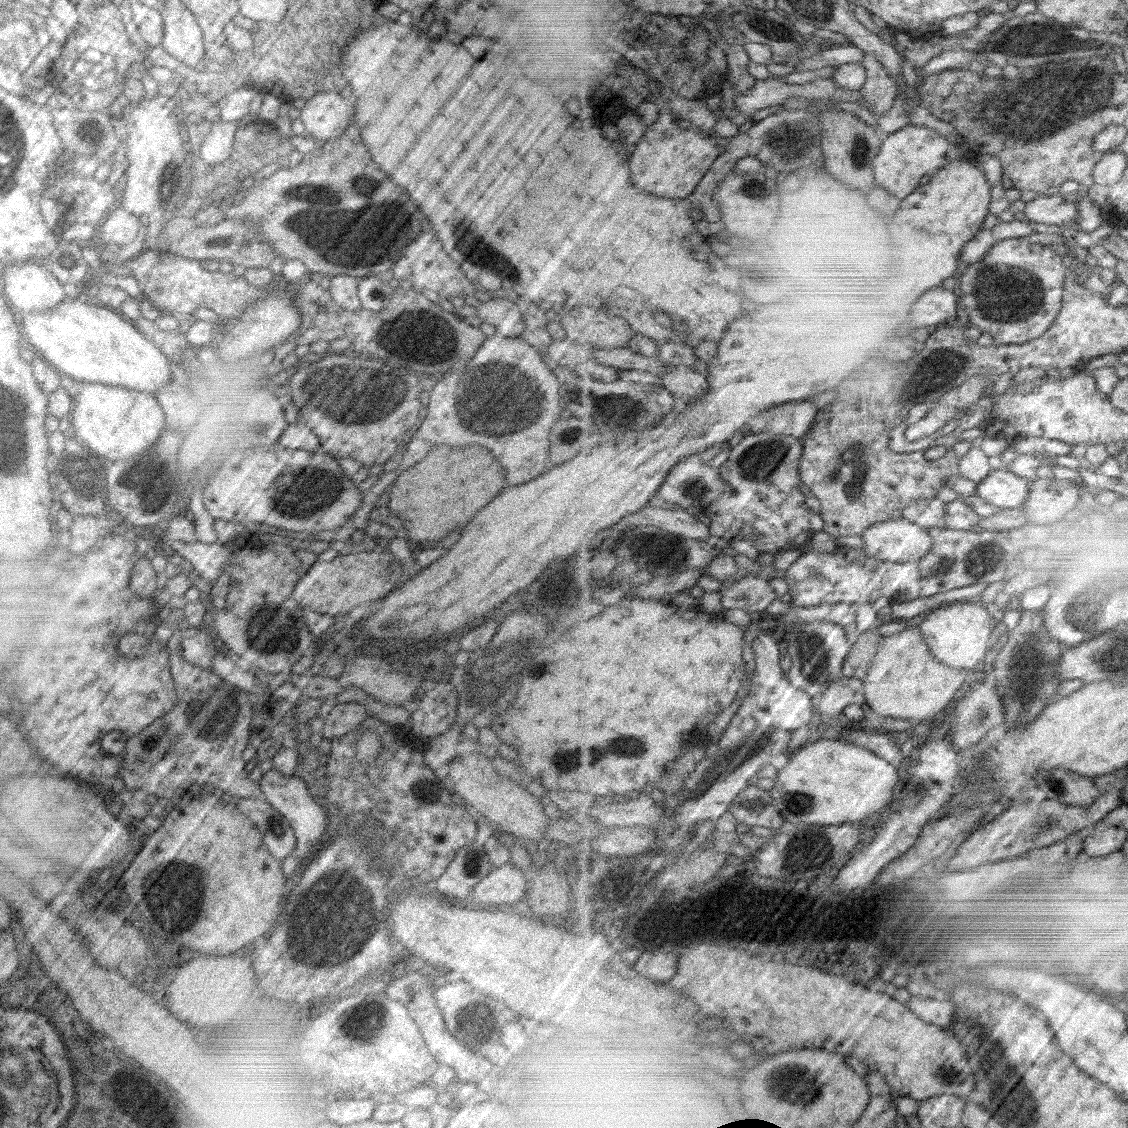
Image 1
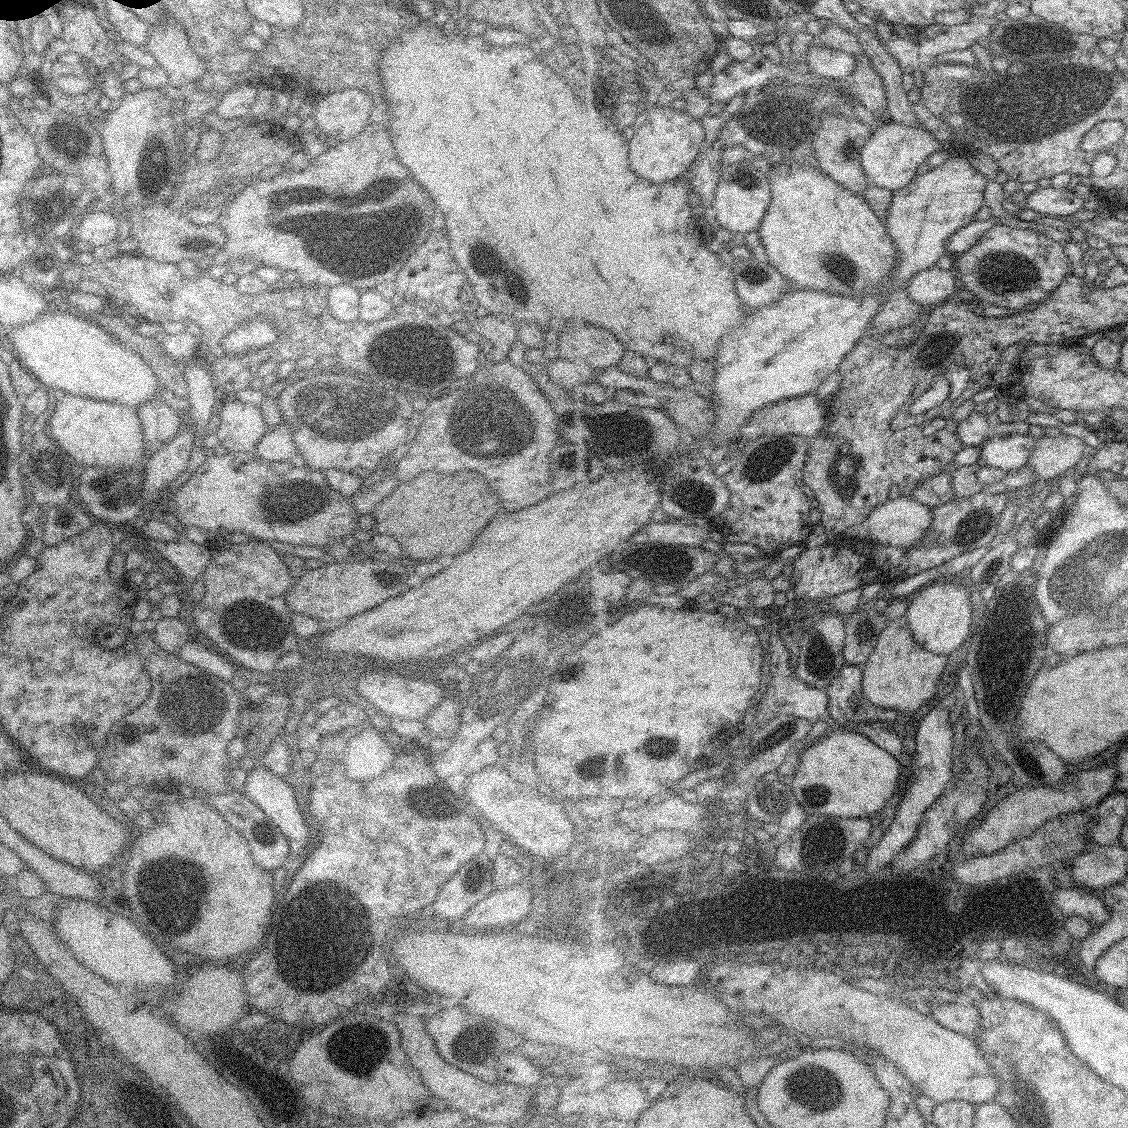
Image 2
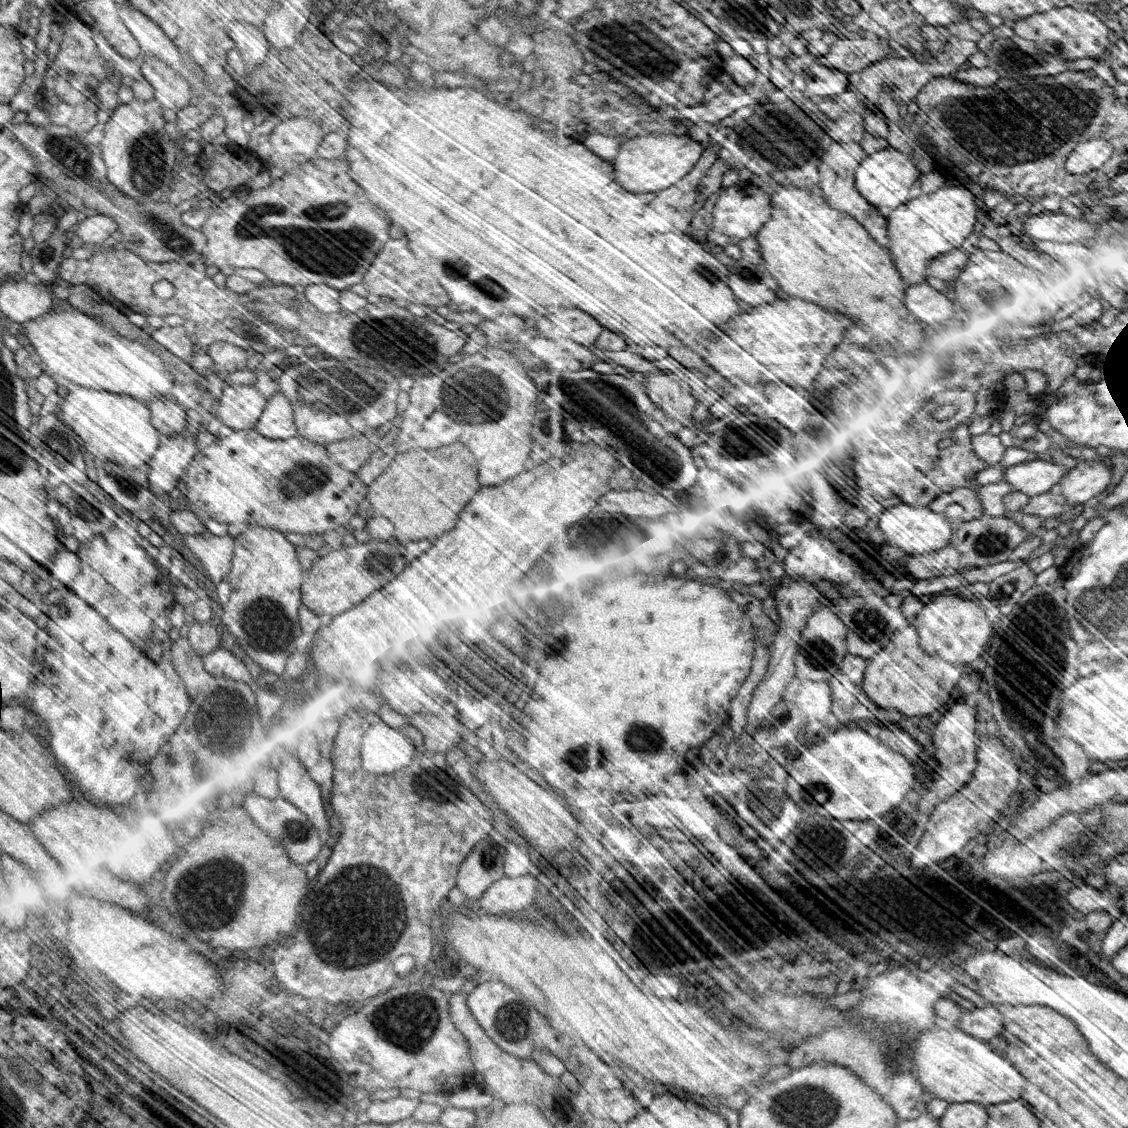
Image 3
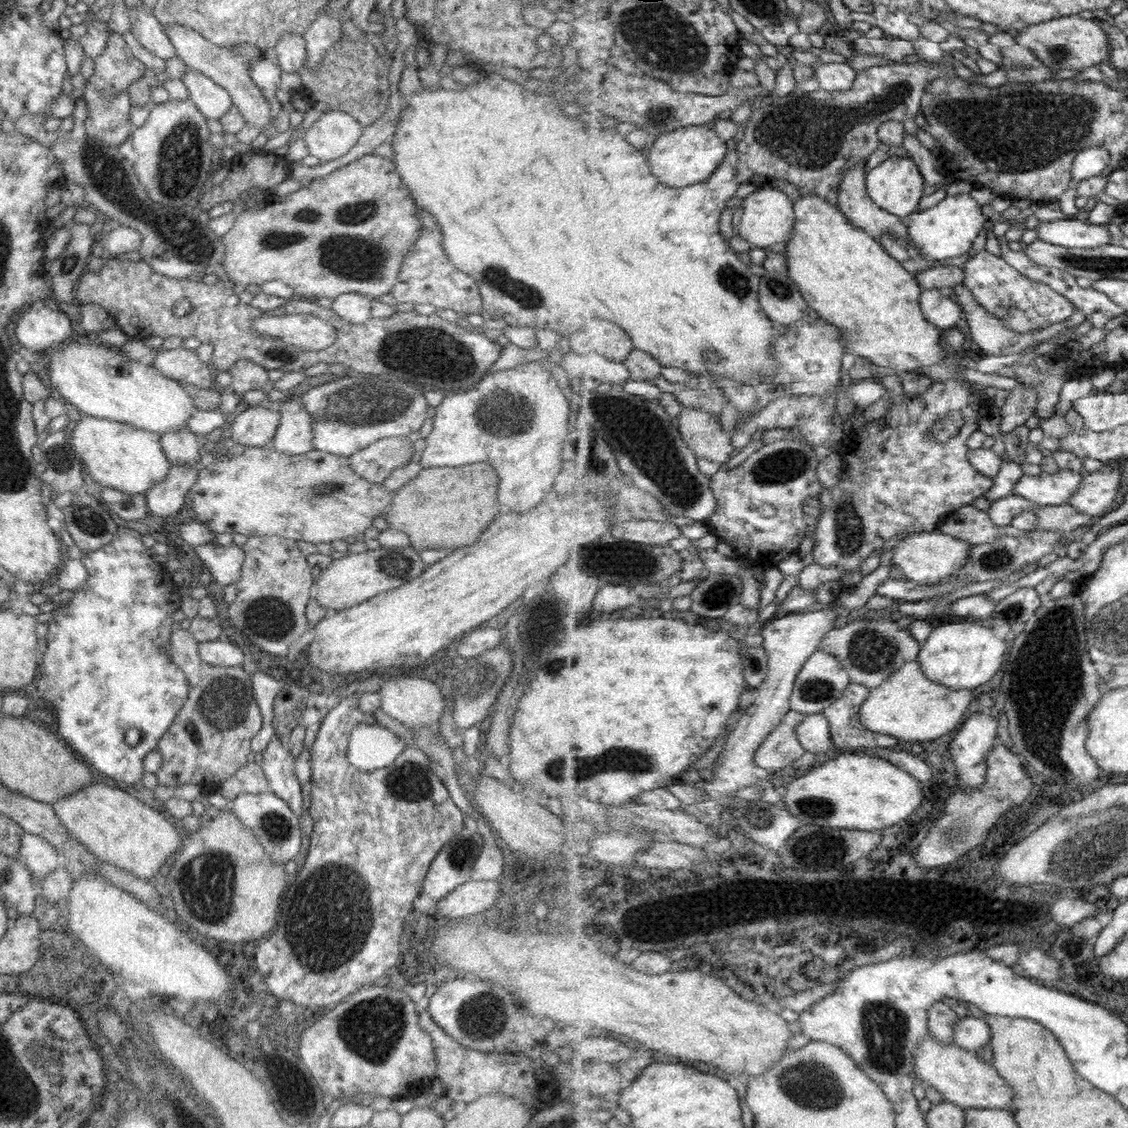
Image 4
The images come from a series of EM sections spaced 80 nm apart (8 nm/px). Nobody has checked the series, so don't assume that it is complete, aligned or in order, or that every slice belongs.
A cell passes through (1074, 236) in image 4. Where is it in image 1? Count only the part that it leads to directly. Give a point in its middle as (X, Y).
(1052, 210)

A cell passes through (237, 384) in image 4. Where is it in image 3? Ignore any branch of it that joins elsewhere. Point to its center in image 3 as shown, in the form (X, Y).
(227, 358)

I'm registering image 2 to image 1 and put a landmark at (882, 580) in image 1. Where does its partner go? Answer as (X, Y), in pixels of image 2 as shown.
(877, 564)

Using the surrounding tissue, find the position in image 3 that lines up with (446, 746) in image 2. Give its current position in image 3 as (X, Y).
(445, 733)

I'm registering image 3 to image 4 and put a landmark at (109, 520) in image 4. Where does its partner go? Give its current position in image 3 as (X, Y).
(110, 506)

